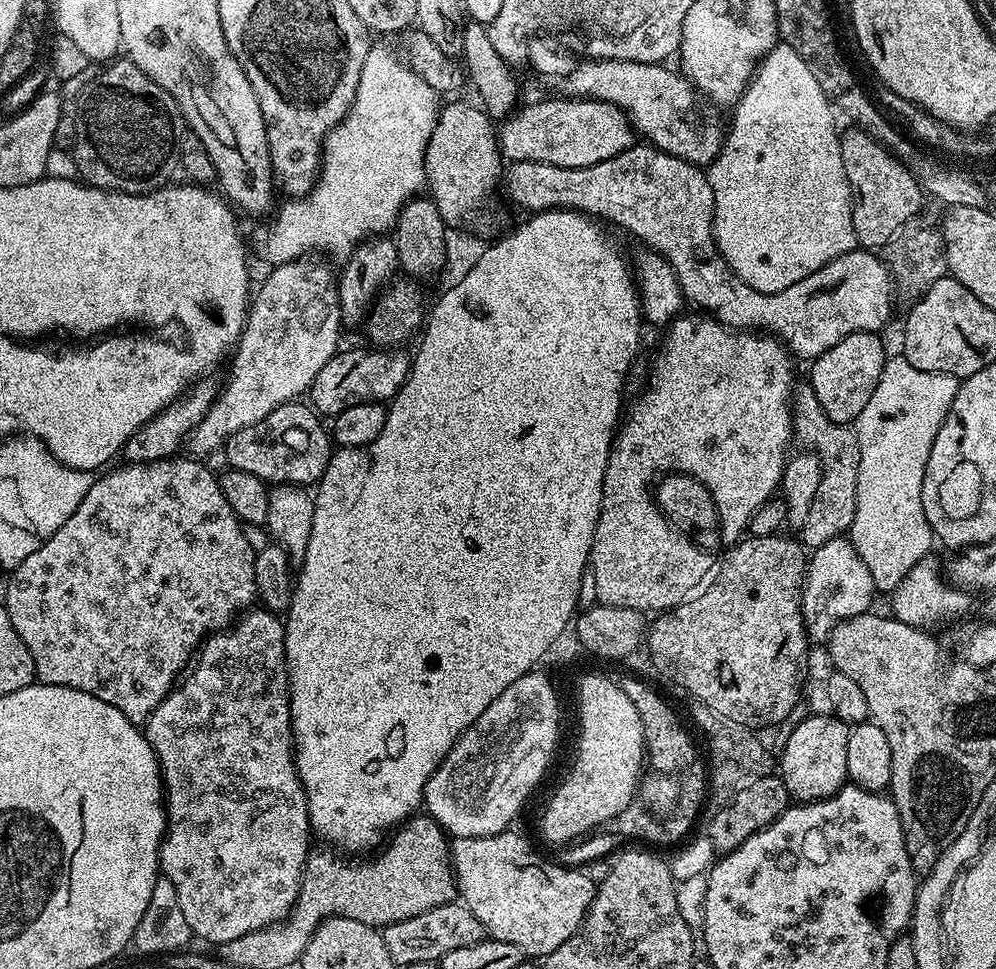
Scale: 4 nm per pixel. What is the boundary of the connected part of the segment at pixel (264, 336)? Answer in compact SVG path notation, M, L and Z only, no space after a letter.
M301 258L298 259L298 266L294 266L294 260L286 260L275 265L276 269L269 274L264 280L264 285L260 289L255 289L254 295L250 300L248 310L248 319L244 321L244 333L240 336L240 343L234 349L232 360L232 373L226 376L222 386L264 386L266 390L266 410L274 411L279 404L287 404L295 401L297 398L309 391L314 382L314 378L318 374L318 370L322 370L322 366L326 366L326 362L330 362L330 358L335 356L338 351L336 343L340 340L340 328L342 329L342 321L340 318L340 289L338 280L330 280L331 272L326 272L326 262L320 258Z

